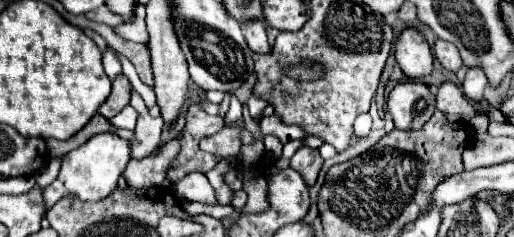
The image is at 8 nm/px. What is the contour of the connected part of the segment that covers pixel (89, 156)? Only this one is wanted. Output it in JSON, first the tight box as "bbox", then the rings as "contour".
{"bbox":[43,132,131,208],"contour":[[[111,132],[95,134],[81,148],[75,148],[67,156],[61,156],[61,172],[59,172],[57,180],[43,190],[47,208],[51,208],[67,192],[79,194],[81,200],[105,198],[109,192],[113,192],[117,188],[117,180],[119,180],[119,176],[125,170],[129,160],[131,160],[131,142],[129,140],[123,140],[123,138],[119,138],[117,134],[111,134]]]}

